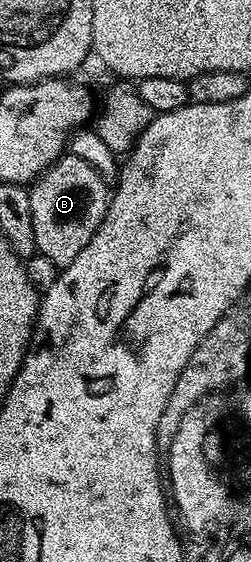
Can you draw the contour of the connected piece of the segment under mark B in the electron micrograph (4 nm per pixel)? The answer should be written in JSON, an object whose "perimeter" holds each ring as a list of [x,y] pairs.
{"perimeter":[[[66,152],[34,179],[29,191],[35,251],[39,255],[42,253],[54,268],[72,264],[72,260],[80,256],[84,244],[96,236],[96,228],[100,228],[104,220],[108,201],[107,179],[98,174],[88,160],[80,160],[80,156]]]}

